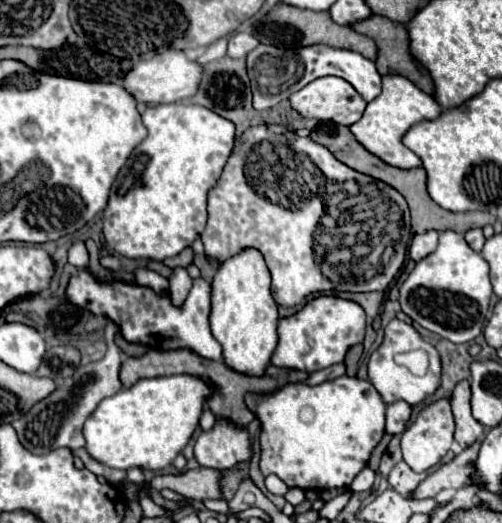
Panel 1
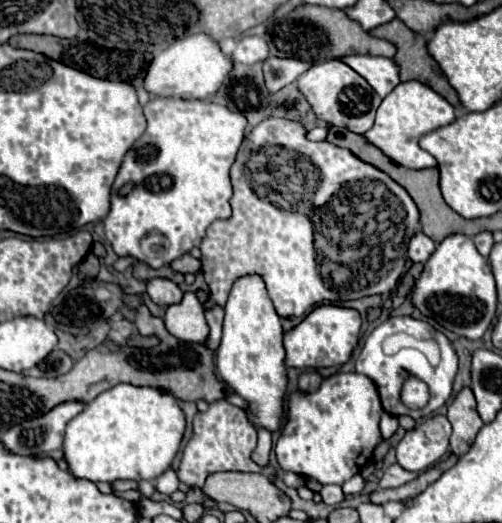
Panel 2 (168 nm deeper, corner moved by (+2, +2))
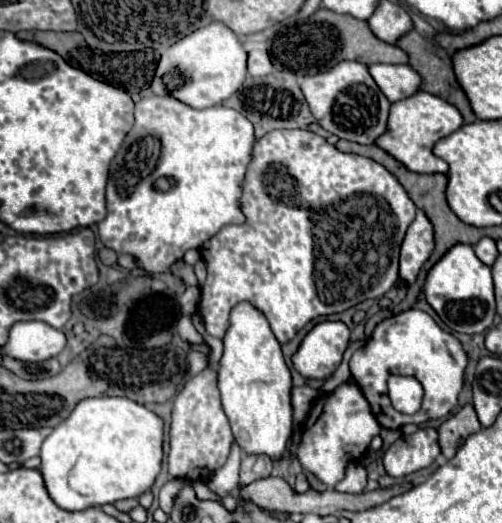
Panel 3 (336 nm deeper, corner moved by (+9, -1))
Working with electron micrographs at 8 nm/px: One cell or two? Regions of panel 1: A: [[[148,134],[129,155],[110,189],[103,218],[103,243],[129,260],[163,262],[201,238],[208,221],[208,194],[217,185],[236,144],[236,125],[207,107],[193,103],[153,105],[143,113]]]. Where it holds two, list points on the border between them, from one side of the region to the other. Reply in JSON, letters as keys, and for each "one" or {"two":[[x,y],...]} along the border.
{"A":"one"}

